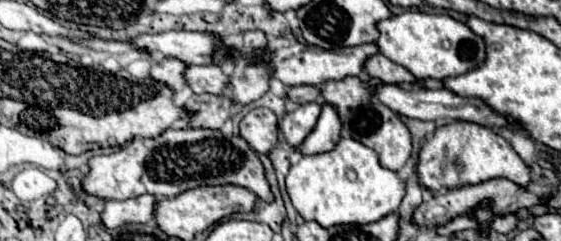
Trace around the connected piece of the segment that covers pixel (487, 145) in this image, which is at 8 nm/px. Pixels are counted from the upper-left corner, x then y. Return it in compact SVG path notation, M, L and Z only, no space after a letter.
M453 121L435 129L433 137L421 147L417 173L419 181L429 189L439 189L441 185L475 185L495 177L507 177L517 185L531 185L529 167L513 151L511 143L493 129L471 121Z

